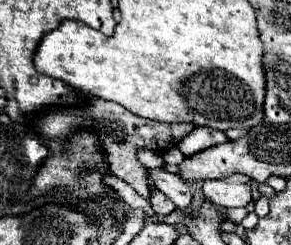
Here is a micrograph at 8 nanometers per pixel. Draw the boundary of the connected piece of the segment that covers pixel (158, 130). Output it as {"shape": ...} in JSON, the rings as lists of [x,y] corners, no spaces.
{"shape":[[[93,97],[93,101],[89,101],[89,105],[83,105],[83,107],[53,109],[53,111],[41,115],[35,121],[35,125],[47,137],[57,137],[57,139],[65,139],[67,135],[73,133],[73,129],[79,129],[79,127],[95,133],[97,139],[101,141],[105,153],[107,153],[111,173],[117,175],[119,179],[123,179],[125,183],[129,183],[145,199],[149,199],[149,185],[147,185],[147,179],[145,179],[145,171],[143,171],[143,167],[137,159],[137,149],[149,149],[149,151],[155,151],[155,153],[165,153],[167,149],[177,145],[185,135],[189,135],[193,131],[193,127],[189,123],[159,123],[159,121],[143,119],[143,117],[137,117],[131,111],[123,109],[117,103],[97,99],[97,97]]]}

